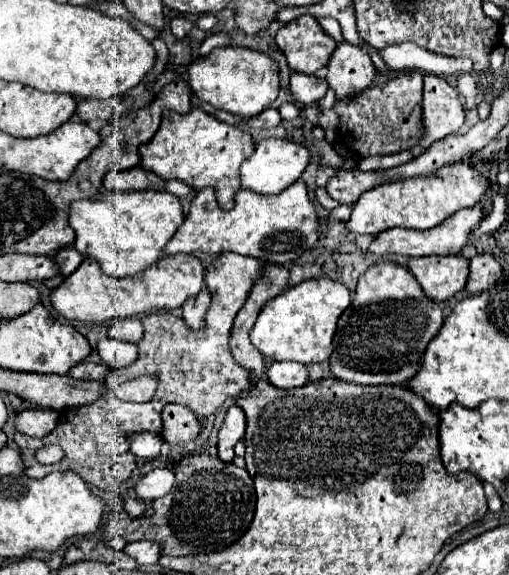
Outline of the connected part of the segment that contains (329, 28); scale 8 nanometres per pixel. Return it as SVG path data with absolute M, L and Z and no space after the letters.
M321 17L321 19L317 19L317 21L319 21L319 25L323 27L323 31L335 39L335 43L341 43L341 41L343 41L341 27L339 27L339 23L337 23L335 19L331 19L331 17Z

